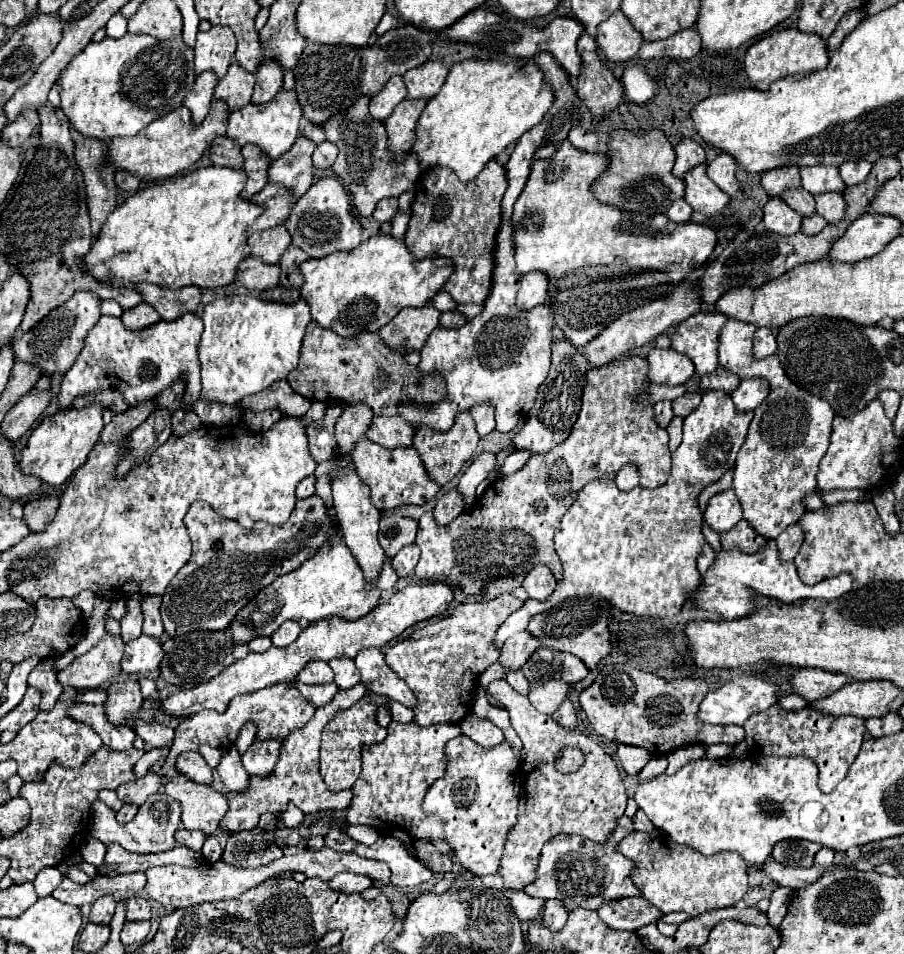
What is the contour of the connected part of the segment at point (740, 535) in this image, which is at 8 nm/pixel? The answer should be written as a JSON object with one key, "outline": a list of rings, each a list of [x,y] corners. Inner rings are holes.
{"outline":[[[741,520],[731,530],[721,534],[721,546],[723,548],[743,548],[743,552],[757,552],[765,544],[763,536],[755,536],[751,526]]]}

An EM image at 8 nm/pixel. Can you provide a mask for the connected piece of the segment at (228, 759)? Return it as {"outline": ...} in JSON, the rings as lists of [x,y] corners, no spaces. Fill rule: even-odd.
{"outline":[[[235,746],[223,750],[223,760],[217,766],[217,772],[229,790],[243,790],[247,786],[249,774],[241,764],[241,754],[237,752]]]}

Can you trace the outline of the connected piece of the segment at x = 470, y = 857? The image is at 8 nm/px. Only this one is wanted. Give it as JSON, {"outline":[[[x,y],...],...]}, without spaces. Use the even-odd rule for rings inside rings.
{"outline":[[[463,734],[447,742],[445,776],[429,788],[423,808],[445,820],[447,842],[451,842],[463,866],[477,876],[489,876],[499,870],[503,840],[516,822],[523,788],[519,775],[521,765],[507,742],[495,748],[481,748]]]}

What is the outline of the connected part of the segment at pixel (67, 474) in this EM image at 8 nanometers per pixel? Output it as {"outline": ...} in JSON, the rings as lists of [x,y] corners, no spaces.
{"outline":[[[89,402],[85,408],[67,408],[53,416],[47,416],[29,436],[27,446],[21,452],[21,470],[23,474],[37,476],[43,482],[51,486],[65,484],[79,466],[87,462],[89,452],[99,440],[99,434],[103,430],[103,418],[101,418],[103,406],[101,402]]]}

